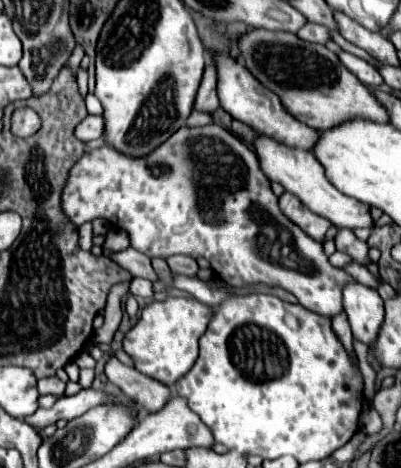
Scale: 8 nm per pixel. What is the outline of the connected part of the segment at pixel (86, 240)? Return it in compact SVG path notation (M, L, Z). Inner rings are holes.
M86 223L80 227L80 249L90 251L90 247L92 247L92 225Z

